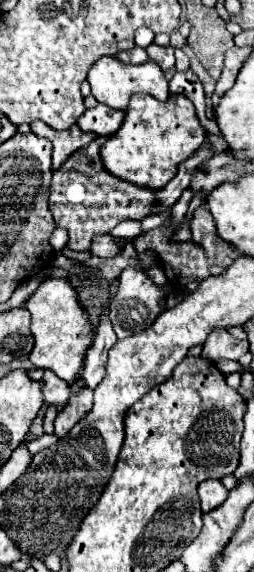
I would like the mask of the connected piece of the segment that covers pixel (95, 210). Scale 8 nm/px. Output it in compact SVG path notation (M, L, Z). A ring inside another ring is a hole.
M95 138L85 148L85 156L81 152L75 152L63 168L53 172L49 210L53 212L57 226L69 230L69 250L87 252L95 236L109 234L123 220L143 220L151 212L155 202L153 190L117 180L113 174L105 172L99 156L99 148L105 140L107 138Z

